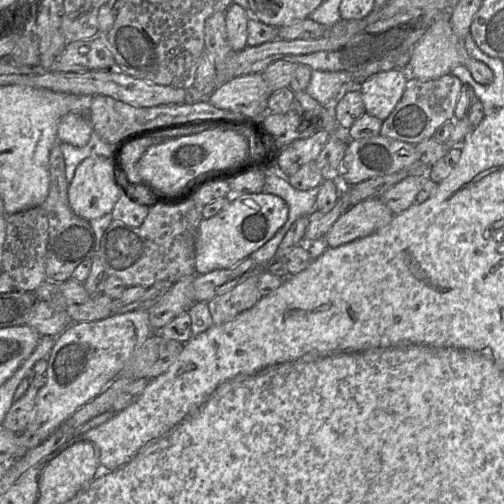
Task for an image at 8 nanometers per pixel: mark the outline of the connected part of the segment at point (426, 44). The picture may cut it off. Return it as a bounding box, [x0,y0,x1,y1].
[408,13,494,85]

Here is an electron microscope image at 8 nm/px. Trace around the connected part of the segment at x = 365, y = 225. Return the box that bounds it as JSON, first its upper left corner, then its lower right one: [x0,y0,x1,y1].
[323,198,394,248]

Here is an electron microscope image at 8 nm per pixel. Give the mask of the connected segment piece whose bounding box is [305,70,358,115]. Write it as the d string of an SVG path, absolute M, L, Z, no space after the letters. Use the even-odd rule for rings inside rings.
M312 70L310 83L306 89L313 99L327 109L331 109L334 115L336 104L349 89L358 89L350 86L351 72L347 71L320 71Z

